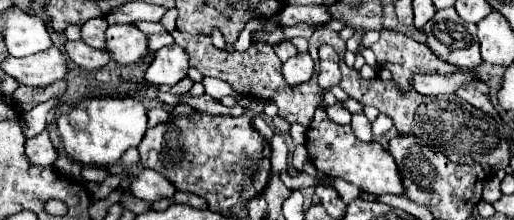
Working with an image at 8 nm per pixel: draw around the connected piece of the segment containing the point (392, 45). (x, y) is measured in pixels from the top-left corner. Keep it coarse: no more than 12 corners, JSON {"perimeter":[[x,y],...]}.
{"perimeter":[[383,29],[370,49],[395,85],[413,89],[415,75],[447,75],[453,65],[427,45]]}

